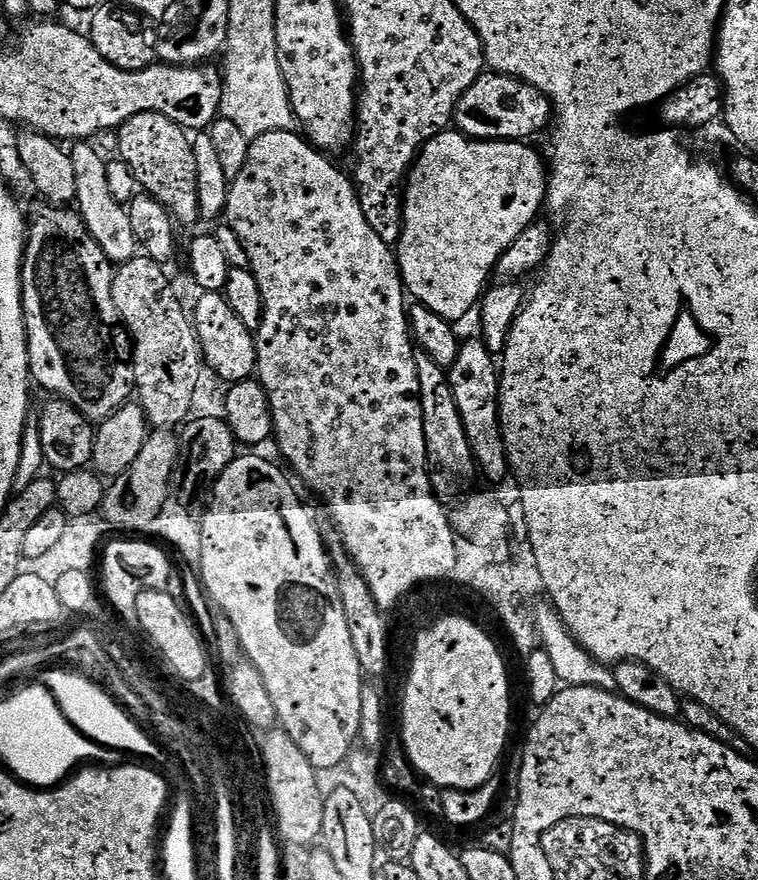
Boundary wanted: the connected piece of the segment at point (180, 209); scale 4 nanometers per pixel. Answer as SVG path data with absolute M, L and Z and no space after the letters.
M157 112L135 115L120 125L116 133L119 136L119 159L131 166L141 189L166 205L179 225L198 224L197 162L194 161L189 133L180 124Z

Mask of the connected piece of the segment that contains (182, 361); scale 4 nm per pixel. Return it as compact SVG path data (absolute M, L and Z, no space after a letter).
M138 254L134 259L119 265L112 279L115 306L133 340L136 396L149 423L158 430L172 430L172 427L180 423L183 425L189 419L188 414L194 406L202 376L206 373L203 345L196 333L195 323L178 299L173 279L167 272L165 265L154 262L149 256Z

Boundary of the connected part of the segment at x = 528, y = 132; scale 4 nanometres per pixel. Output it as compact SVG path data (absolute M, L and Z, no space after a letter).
M489 71L476 80L460 99L456 108L454 124L457 131L472 139L478 140L519 140L521 142L531 141L531 136L536 136L544 127L551 125L554 120L554 109L547 93L520 80L517 76L504 76L500 72Z

